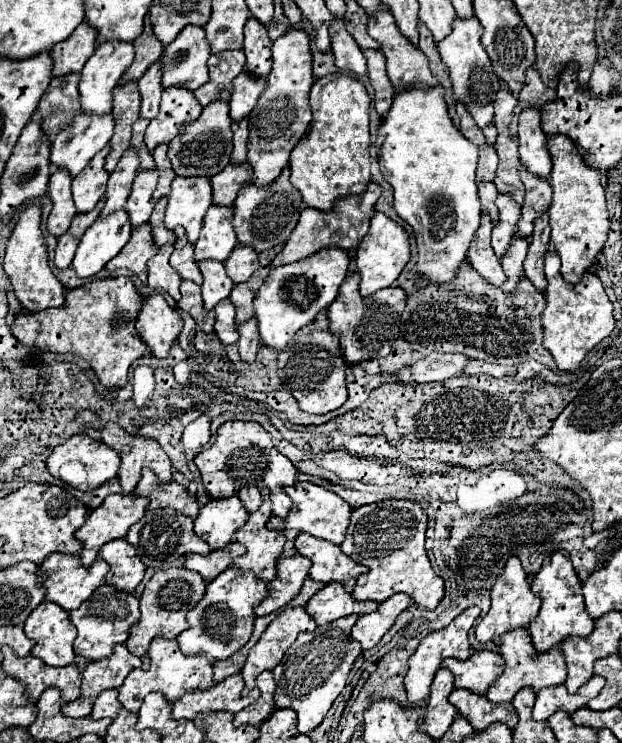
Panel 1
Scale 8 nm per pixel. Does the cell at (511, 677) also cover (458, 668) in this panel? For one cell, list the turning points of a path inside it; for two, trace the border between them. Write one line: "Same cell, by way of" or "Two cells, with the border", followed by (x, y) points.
Two cells, with the border (485, 694), (490, 689), (490, 686), (495, 684), (499, 675), (503, 673), (505, 660), (499, 651)

